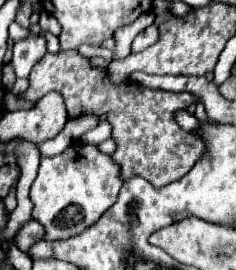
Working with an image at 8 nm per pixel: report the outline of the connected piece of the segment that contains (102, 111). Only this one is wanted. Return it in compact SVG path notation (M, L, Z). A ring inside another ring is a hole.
M61 51L57 55L47 53L43 61L31 69L29 87L25 93L21 93L21 97L35 103L51 91L63 95L69 121L95 115L111 123L111 137L117 143L113 161L119 165L123 181L131 177L143 177L155 187L169 185L187 175L195 161L199 161L199 157L205 153L203 139L195 133L183 131L175 121L177 111L185 111L191 103L201 101L193 93L153 91L135 83L133 79L113 83L105 69L93 69L89 59L81 57L77 51Z

